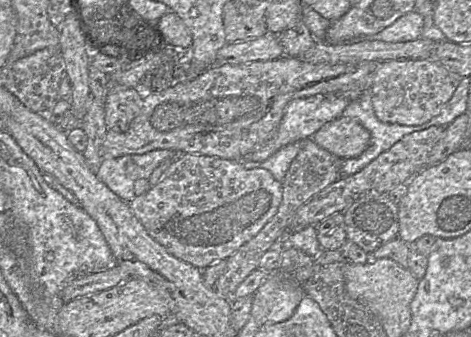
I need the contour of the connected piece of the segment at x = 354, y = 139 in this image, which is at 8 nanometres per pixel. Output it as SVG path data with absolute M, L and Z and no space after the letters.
M342 116L325 124L312 139L340 158L356 158L368 148L370 133L357 120Z

